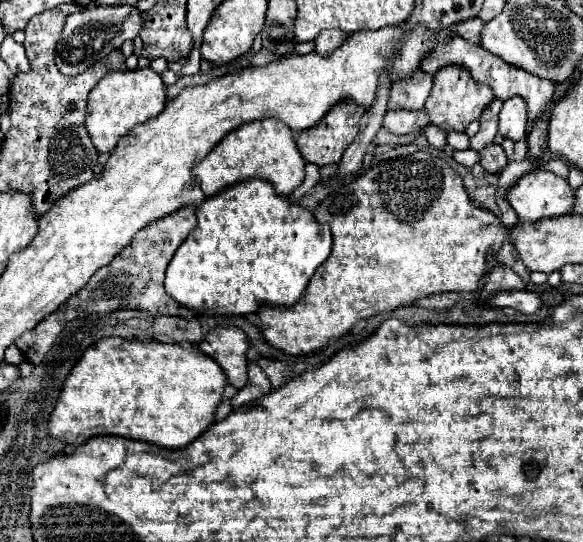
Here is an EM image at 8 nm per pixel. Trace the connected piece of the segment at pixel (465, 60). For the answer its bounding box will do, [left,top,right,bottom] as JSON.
[420,36,554,122]

